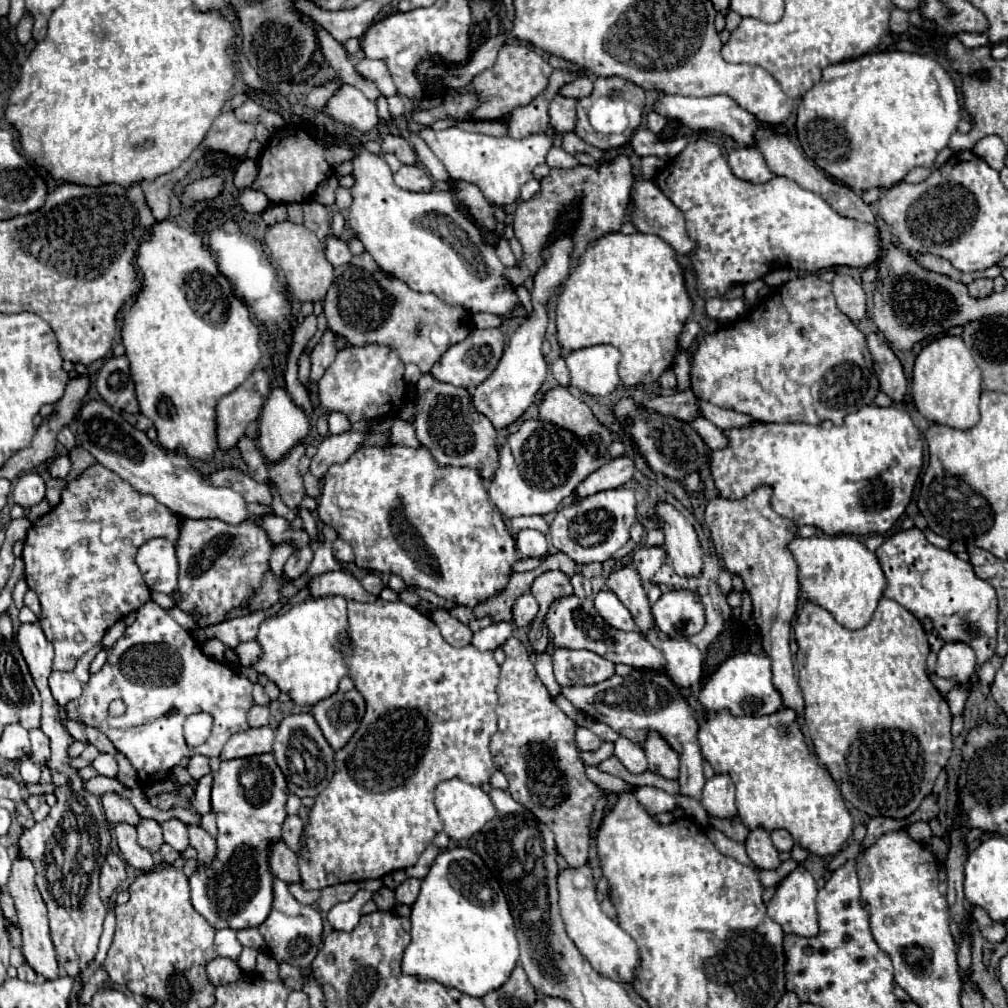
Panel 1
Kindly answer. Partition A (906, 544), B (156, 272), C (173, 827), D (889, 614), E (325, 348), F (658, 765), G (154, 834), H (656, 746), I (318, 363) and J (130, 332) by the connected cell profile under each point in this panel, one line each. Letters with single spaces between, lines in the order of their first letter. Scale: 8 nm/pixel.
A
B J
C
D
E I
F H
G

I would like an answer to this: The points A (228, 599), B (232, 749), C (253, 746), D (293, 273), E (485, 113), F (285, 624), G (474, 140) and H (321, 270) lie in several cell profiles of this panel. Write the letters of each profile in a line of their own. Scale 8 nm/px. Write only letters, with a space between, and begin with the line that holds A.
A
B C
D H
E
F
G

